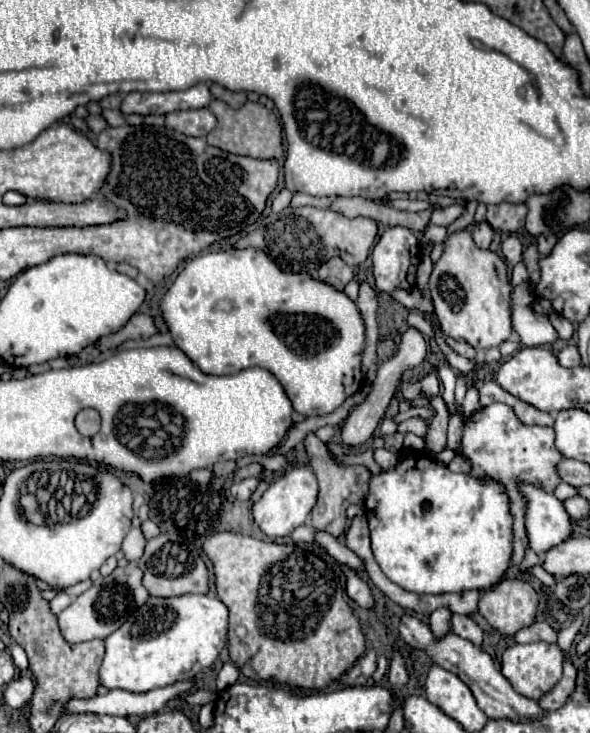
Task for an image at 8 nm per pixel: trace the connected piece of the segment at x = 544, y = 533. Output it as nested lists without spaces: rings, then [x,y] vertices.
[[[518,482],[518,490],[526,500],[528,542],[538,556],[572,534],[570,516],[554,494],[548,494],[530,482]]]

